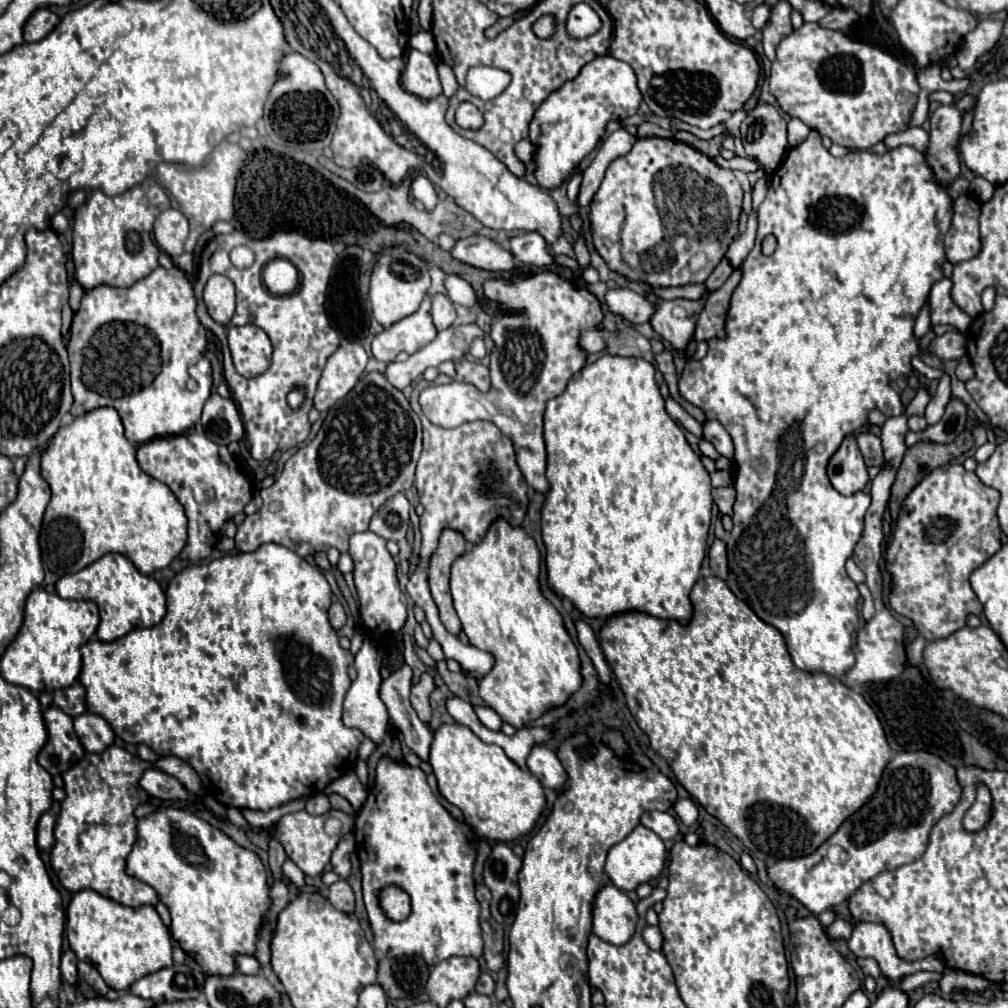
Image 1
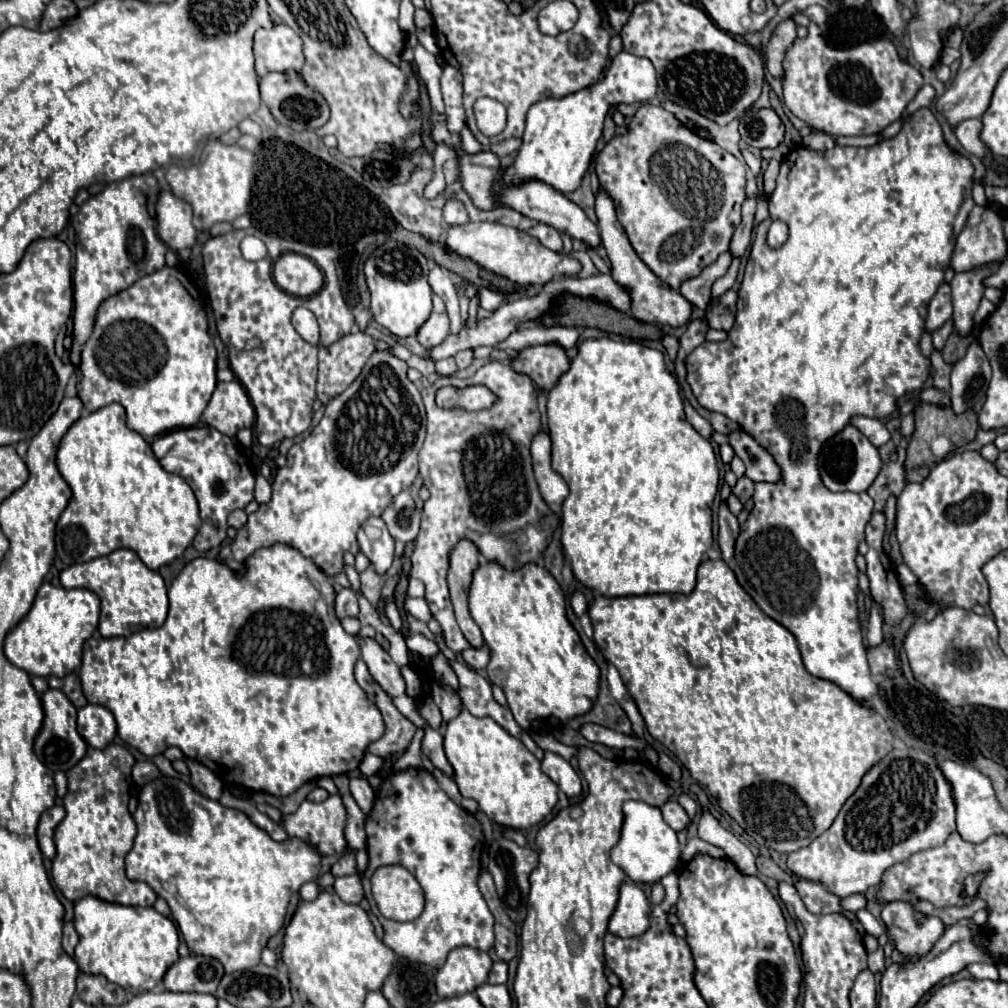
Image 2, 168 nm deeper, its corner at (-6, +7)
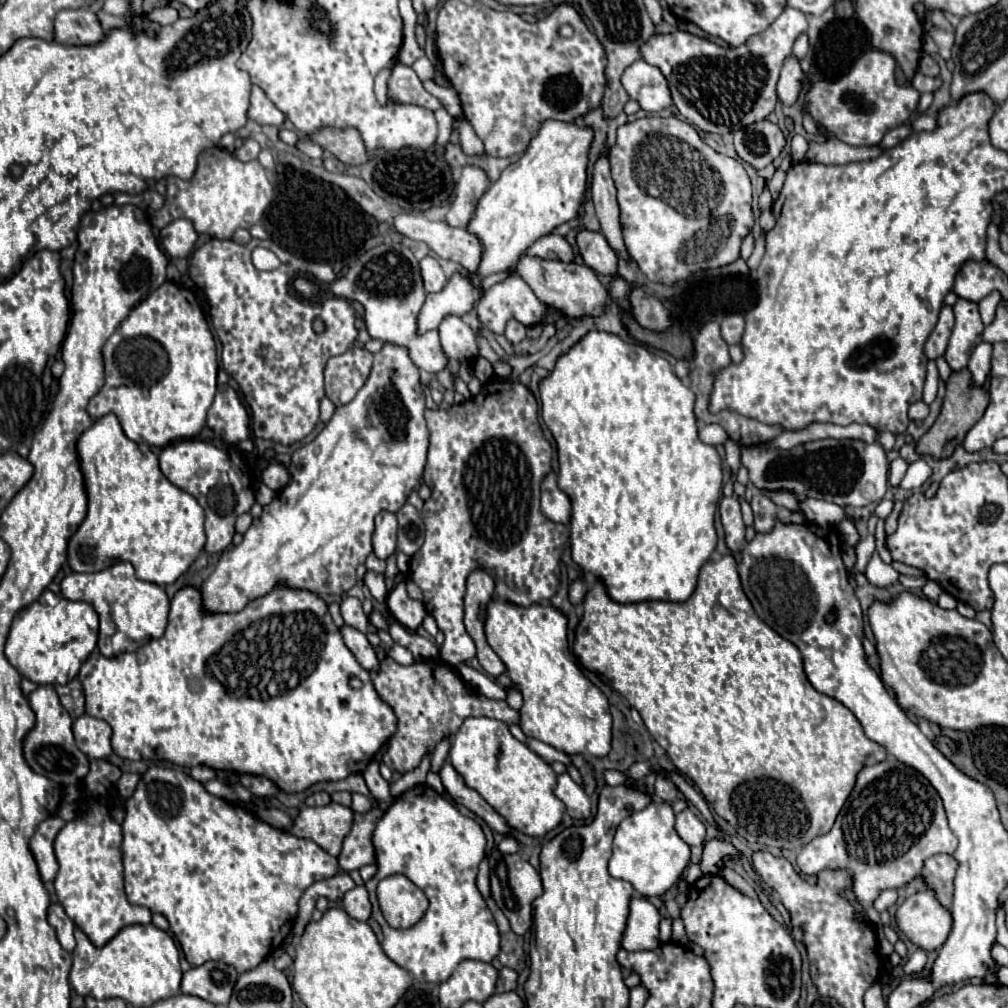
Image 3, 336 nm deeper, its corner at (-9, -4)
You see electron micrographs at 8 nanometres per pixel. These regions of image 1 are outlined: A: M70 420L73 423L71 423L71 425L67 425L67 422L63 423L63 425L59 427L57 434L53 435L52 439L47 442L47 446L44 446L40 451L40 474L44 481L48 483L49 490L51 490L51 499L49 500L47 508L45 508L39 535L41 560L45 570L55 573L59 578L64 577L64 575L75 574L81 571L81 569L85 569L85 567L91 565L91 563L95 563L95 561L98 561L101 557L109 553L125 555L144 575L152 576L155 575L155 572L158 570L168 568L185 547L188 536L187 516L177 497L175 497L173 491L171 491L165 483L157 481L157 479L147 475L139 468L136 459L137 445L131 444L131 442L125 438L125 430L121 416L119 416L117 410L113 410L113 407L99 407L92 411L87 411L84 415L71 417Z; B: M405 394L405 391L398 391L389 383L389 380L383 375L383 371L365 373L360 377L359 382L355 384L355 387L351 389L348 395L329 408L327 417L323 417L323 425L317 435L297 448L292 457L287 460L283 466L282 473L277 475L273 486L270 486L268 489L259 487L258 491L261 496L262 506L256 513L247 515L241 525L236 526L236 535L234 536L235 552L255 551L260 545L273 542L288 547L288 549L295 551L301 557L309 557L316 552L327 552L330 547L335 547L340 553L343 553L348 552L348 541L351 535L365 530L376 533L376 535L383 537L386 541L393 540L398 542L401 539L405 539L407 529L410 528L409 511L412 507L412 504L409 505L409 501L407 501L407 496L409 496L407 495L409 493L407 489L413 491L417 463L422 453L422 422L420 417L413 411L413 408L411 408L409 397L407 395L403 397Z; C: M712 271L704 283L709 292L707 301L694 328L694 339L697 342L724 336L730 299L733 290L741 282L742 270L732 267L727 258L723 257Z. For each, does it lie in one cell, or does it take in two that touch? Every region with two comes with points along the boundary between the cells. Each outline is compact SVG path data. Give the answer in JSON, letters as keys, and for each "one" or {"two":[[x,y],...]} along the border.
{"A":"one","B":{"two":[[406,493],[400,491],[393,494],[371,516],[367,525],[368,529]]},"C":{"two":[[734,268],[722,285],[709,293]]}}

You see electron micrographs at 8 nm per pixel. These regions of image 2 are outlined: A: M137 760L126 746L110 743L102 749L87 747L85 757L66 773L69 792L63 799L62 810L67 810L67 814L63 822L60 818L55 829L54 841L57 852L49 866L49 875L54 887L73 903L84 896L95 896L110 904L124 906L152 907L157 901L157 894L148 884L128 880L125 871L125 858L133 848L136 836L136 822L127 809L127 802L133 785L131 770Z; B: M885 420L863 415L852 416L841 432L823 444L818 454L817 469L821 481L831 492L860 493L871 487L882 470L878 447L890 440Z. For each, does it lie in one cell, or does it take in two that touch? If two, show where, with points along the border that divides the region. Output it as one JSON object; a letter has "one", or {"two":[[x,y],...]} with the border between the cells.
{"A":"one","B":{"two":[[849,424],[854,425],[877,447]]}}

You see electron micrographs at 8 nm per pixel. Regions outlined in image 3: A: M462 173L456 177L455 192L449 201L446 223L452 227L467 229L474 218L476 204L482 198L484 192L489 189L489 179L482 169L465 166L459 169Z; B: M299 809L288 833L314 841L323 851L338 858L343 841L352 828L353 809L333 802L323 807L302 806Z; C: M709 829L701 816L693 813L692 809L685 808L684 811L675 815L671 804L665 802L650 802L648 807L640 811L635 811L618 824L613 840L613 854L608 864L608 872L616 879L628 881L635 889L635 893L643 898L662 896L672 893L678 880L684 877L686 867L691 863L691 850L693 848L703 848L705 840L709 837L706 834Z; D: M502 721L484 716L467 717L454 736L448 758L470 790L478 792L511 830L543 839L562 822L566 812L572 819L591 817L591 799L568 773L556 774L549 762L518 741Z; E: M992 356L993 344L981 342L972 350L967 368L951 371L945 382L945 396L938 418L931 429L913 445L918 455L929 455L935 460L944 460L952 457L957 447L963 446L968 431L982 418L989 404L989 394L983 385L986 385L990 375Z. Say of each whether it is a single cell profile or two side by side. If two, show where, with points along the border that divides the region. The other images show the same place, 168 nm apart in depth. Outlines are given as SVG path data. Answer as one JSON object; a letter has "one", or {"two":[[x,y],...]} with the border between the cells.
{"A":"one","B":"one","C":{"two":[[675,815],[674,828],[677,835],[692,848]]},"D":{"two":[[557,775],[553,794],[564,805],[565,811]]},"E":{"two":[[966,368],[970,373],[970,383],[976,388],[978,386],[982,387]]}}

